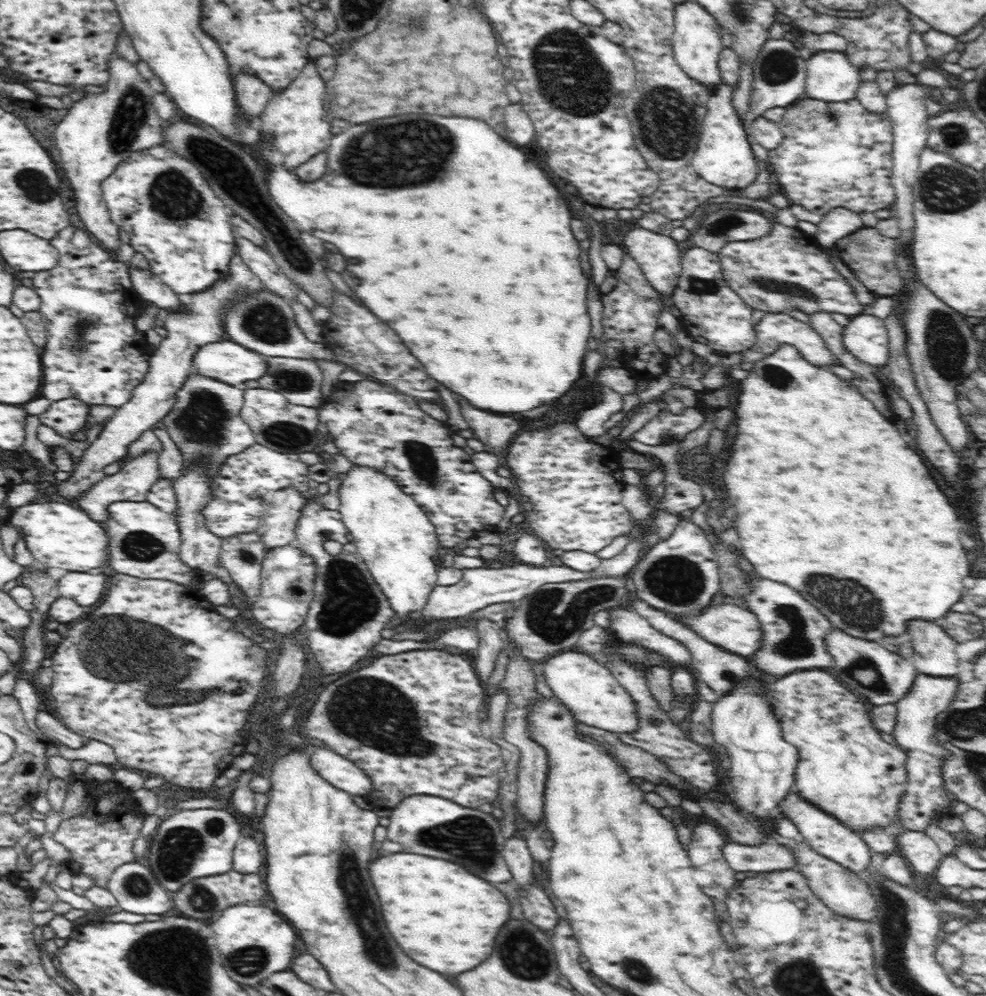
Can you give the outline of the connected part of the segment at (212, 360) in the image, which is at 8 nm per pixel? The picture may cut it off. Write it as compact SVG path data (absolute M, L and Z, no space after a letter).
M227 339L205 344L197 349L193 356L193 365L196 368L197 374L236 387L243 386L247 381L260 380L267 369L264 355Z

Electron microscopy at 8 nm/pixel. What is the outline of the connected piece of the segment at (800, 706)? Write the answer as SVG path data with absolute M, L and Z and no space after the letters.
M814 668L812 672L800 670L779 679L775 678L767 684L766 691L773 713L779 720L784 740L795 746L799 752L794 784L797 794L805 802L850 826L854 832L888 828L896 821L899 802L908 784L905 770L907 756L903 749L878 734L878 730L870 722L866 704L844 686L829 670Z

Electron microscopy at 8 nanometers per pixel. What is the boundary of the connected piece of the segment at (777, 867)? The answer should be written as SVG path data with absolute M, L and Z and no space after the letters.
M771 841L758 846L728 842L723 852L727 864L735 872L775 872L796 866L791 847Z

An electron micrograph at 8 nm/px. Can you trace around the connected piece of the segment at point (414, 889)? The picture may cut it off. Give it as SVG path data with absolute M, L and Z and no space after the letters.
M402 852L374 860L368 870L388 932L416 964L440 974L460 974L490 956L492 938L510 916L506 896L492 884L448 860Z

